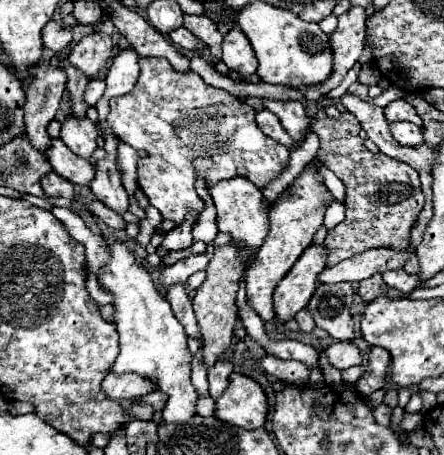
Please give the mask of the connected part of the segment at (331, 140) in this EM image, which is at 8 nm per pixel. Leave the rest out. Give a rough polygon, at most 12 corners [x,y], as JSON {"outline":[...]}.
{"outline":[[351,113],[311,121],[317,159],[347,189],[327,265],[407,249],[417,171],[371,153]]}

